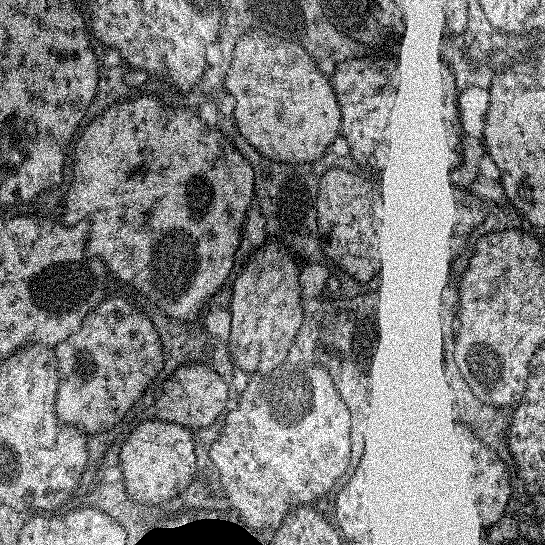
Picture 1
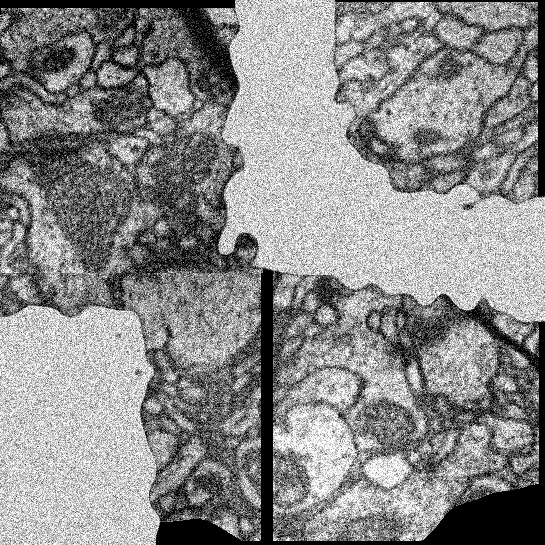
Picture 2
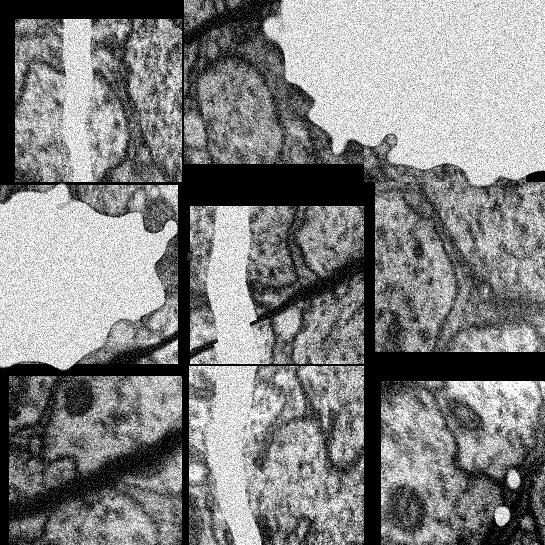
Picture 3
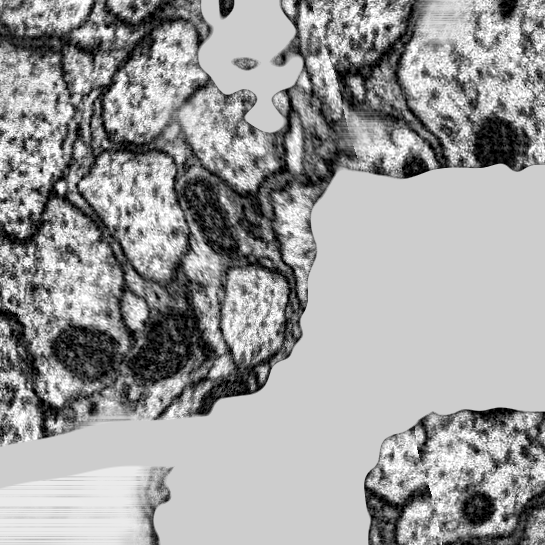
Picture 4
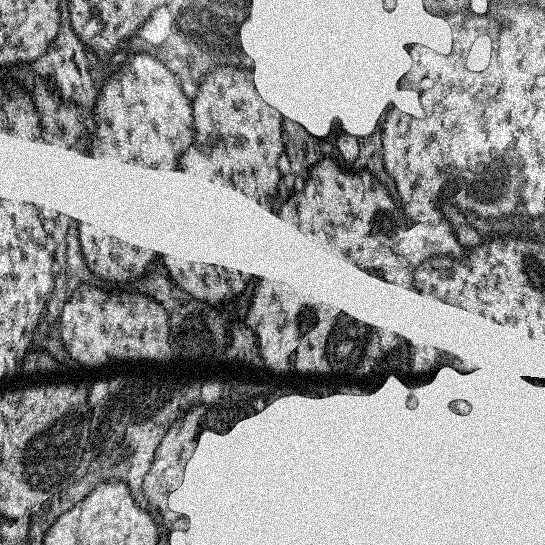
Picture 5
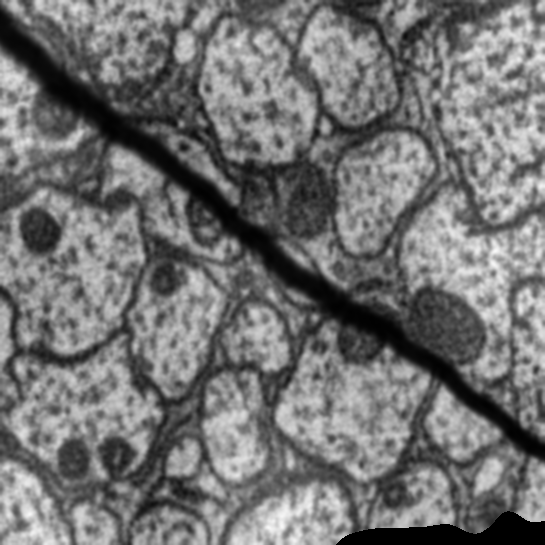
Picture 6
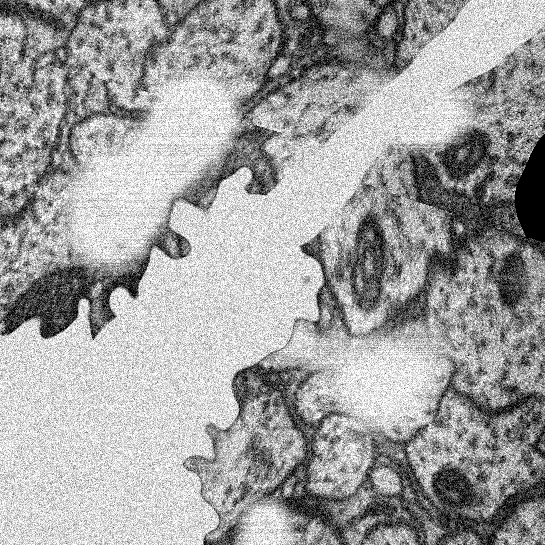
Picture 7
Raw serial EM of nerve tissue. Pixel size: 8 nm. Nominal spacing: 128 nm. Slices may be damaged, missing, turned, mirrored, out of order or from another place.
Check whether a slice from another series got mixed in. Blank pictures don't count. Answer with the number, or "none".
2

